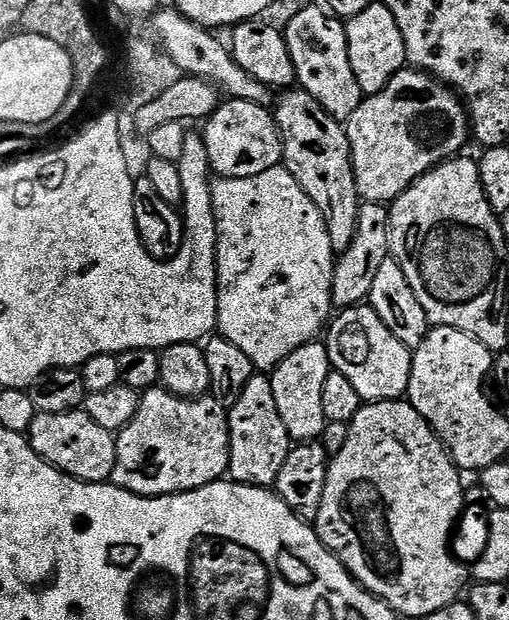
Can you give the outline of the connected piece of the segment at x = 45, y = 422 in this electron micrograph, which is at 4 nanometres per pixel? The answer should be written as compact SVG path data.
M83 409L70 413L38 413L26 432L28 444L62 473L87 483L107 483L116 464L116 435L102 429Z

